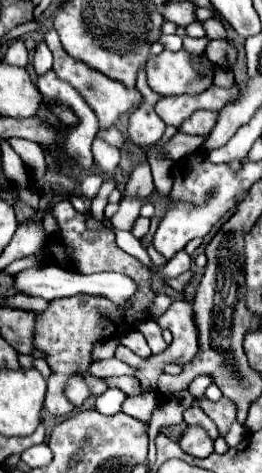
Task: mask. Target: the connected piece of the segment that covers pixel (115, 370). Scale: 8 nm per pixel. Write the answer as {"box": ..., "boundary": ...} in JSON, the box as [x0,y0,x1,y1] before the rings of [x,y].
{"box":[89,358,136,378],"boundary":[[[118,358],[112,360],[100,360],[100,362],[92,362],[89,371],[98,378],[108,378],[108,376],[136,376],[136,368],[120,362]]]}

